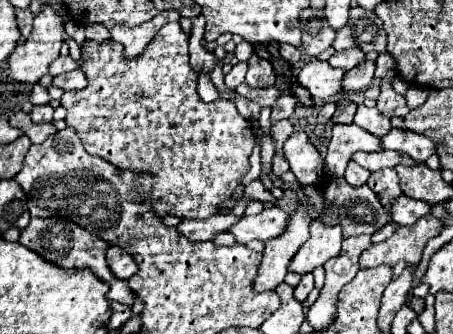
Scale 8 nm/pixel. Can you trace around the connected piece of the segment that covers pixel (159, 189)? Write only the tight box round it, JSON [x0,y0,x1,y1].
[60,23,254,219]

